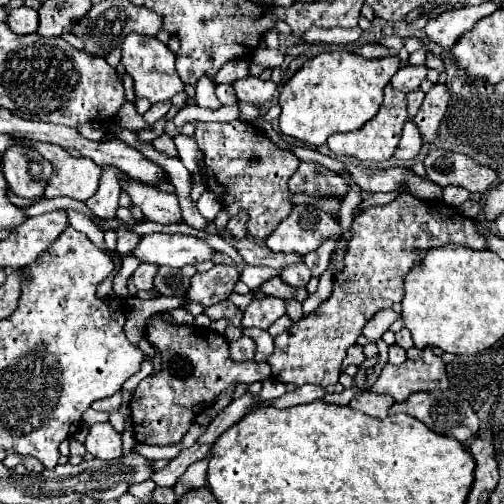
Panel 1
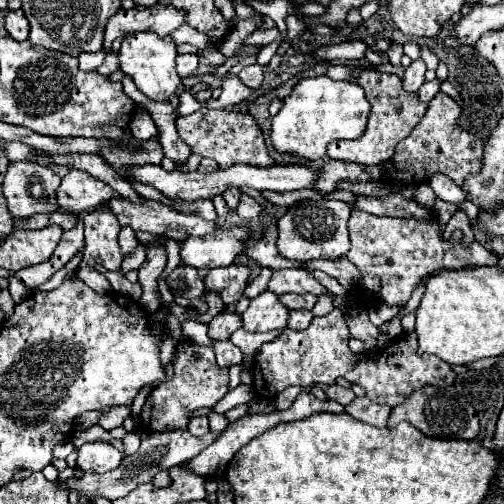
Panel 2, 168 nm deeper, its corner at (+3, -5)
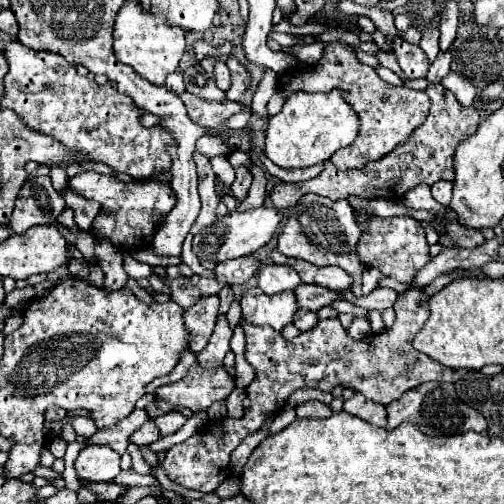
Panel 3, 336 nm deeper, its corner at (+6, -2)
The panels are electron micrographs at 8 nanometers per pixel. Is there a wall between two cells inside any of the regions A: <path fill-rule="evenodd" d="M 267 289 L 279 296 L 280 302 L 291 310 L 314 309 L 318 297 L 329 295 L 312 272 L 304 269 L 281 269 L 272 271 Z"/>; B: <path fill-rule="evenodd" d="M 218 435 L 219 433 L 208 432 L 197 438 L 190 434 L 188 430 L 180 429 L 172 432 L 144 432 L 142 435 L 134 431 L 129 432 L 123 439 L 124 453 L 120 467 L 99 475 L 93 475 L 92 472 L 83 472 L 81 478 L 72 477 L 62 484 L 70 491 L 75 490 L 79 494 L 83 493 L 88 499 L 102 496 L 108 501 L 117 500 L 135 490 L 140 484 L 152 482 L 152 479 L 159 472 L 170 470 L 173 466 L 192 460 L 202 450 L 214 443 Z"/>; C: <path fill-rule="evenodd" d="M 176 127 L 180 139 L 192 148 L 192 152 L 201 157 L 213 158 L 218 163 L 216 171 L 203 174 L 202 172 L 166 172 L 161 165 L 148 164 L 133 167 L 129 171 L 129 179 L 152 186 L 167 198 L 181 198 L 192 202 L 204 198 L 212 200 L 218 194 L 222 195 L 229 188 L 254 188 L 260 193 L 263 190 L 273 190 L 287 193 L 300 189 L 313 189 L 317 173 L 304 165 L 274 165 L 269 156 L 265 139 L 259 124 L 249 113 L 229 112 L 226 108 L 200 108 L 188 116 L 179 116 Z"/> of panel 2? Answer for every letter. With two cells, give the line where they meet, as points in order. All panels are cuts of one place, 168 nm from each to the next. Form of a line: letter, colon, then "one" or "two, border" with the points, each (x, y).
A: two, border (279, 297), (284, 293), (311, 293), (317, 297)
B: two, border (141, 435), (140, 443), (135, 452), (123, 457)
C: two, border (273, 165), (260, 167), (239, 161), (220, 169)

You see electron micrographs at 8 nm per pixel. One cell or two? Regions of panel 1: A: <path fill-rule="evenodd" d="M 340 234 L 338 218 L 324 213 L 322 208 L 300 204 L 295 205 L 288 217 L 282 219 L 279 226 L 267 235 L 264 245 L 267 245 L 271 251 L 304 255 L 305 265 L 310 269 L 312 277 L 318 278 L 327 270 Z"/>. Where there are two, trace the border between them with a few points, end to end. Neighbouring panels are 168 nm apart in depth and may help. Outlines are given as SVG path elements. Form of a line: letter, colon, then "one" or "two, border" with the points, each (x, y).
A: two, border (337, 238), (329, 236), (319, 246), (304, 255)

